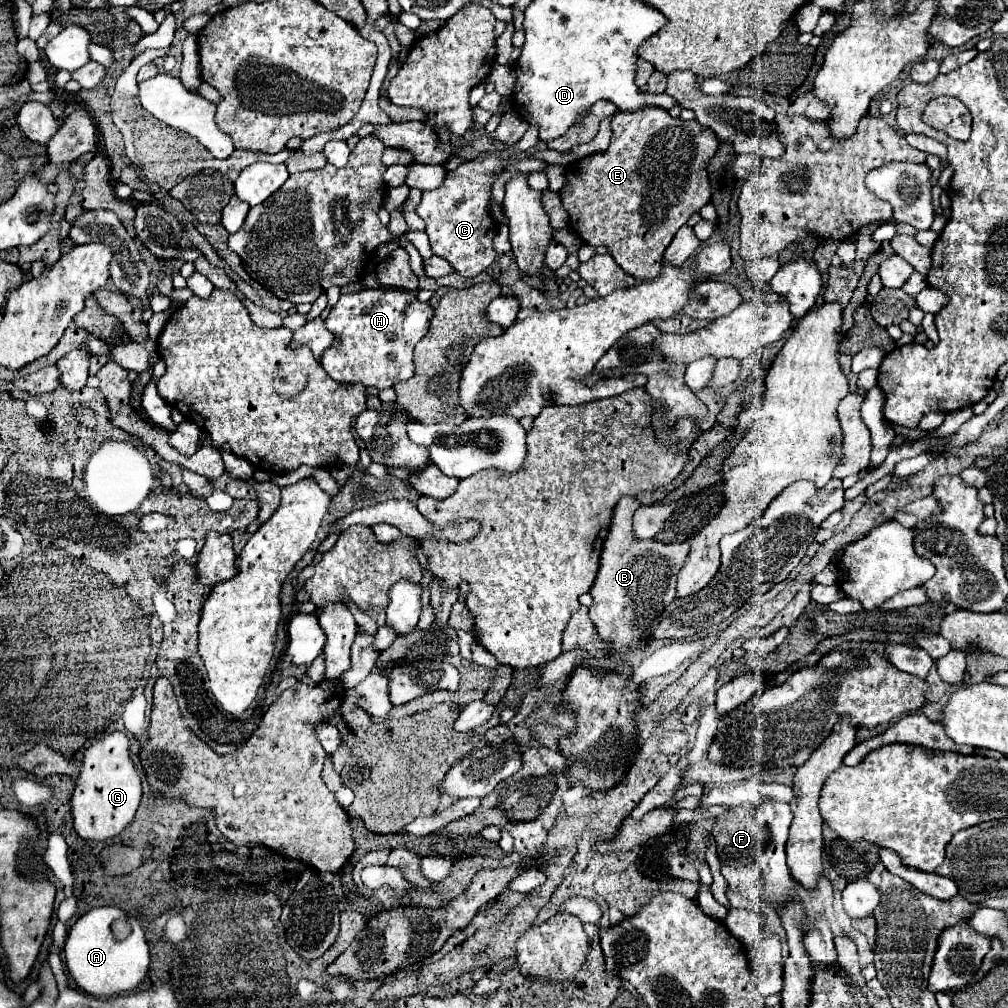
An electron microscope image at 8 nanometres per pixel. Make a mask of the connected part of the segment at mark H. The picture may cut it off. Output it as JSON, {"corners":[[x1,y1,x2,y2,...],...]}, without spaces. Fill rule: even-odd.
{"corners":[[367,288,355,294,341,294,325,320,327,328,339,336,339,348,323,354,323,368,337,382,359,382,377,390,409,380,415,370,413,348,427,334,431,316,431,304,419,302,407,290]]}

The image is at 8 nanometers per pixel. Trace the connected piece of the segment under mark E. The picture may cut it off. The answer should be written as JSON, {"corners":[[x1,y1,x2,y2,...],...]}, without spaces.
{"corners":[[659,108,617,112,611,120,611,130,611,146,605,152,585,156,567,166,565,184,559,196,569,214,569,230,573,234,577,234,585,244,607,246,615,262,627,274,637,280,649,280,659,274,663,252,675,232,711,198,707,164,719,146,719,138,711,128,701,126,697,120,671,118,667,110]]}

